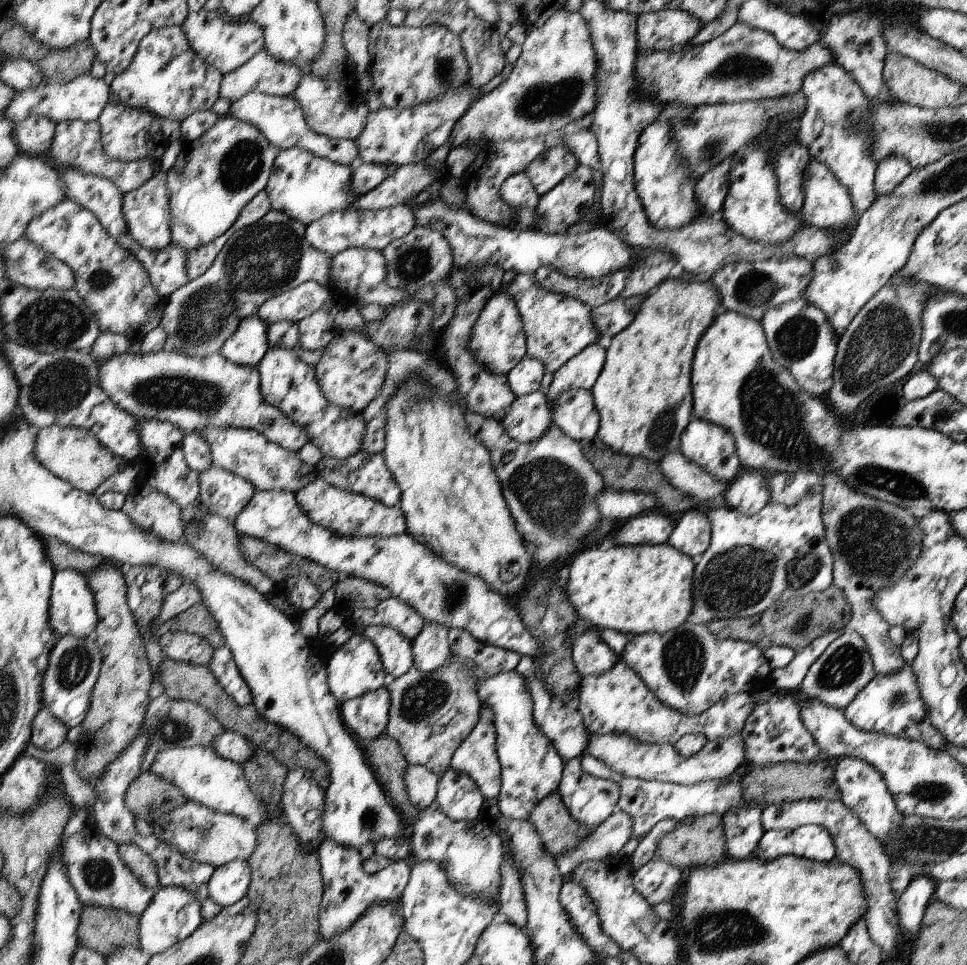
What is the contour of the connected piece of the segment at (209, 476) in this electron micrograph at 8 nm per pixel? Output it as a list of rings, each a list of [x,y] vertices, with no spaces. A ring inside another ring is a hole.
[[[213,465],[198,476],[201,506],[212,514],[225,517],[234,525],[234,520],[255,494],[254,485],[241,476]]]

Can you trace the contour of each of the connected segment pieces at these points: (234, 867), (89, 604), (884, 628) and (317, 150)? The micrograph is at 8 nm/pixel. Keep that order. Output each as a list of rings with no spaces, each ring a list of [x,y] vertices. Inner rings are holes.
[[[234,860],[214,869],[208,881],[210,898],[220,906],[230,906],[244,899],[250,886],[248,862]]]
[[[70,568],[56,571],[56,578],[53,579],[52,584],[49,614],[50,624],[59,638],[66,634],[78,636],[78,638],[94,635],[100,617],[97,615],[96,597],[89,586],[87,574]]]
[[[826,472],[823,474],[823,507],[822,518],[825,526],[826,540],[833,556],[833,584],[842,589],[851,606],[850,622],[843,628],[846,633],[857,632],[866,642],[868,652],[874,664],[876,674],[892,674],[904,666],[899,646],[896,646],[889,636],[889,624],[880,616],[880,612],[872,606],[872,596],[878,590],[884,590],[886,586],[894,586],[908,568],[918,560],[922,550],[922,530],[918,528],[918,520],[909,510],[882,502],[877,498],[852,490],[838,474]]]
[[[252,91],[236,102],[231,103],[228,113],[234,118],[238,118],[238,120],[254,124],[262,132],[262,136],[266,136],[266,140],[270,142],[270,145],[274,145],[281,150],[288,150],[288,148],[298,146],[298,148],[304,148],[308,152],[316,154],[316,156],[351,167],[355,160],[358,160],[358,148],[355,141],[333,139],[314,132],[305,119],[301,103],[293,95],[276,96],[264,94],[264,92],[260,91]]]

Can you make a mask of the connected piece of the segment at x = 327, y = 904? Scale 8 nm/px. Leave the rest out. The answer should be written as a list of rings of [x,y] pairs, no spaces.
[[[330,838],[322,840],[317,853],[323,878],[323,898],[319,914],[321,938],[330,938],[340,930],[350,928],[370,904],[398,900],[410,878],[411,860],[391,861],[386,868],[374,874],[366,874],[360,851],[356,848],[346,848],[344,844],[336,844],[336,840],[332,842]]]

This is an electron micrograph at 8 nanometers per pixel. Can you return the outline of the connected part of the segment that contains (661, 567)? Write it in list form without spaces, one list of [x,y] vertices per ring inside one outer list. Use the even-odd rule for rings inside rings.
[[[670,543],[586,545],[570,562],[564,593],[577,616],[598,629],[612,629],[629,636],[664,634],[682,626],[690,618],[696,561]]]

